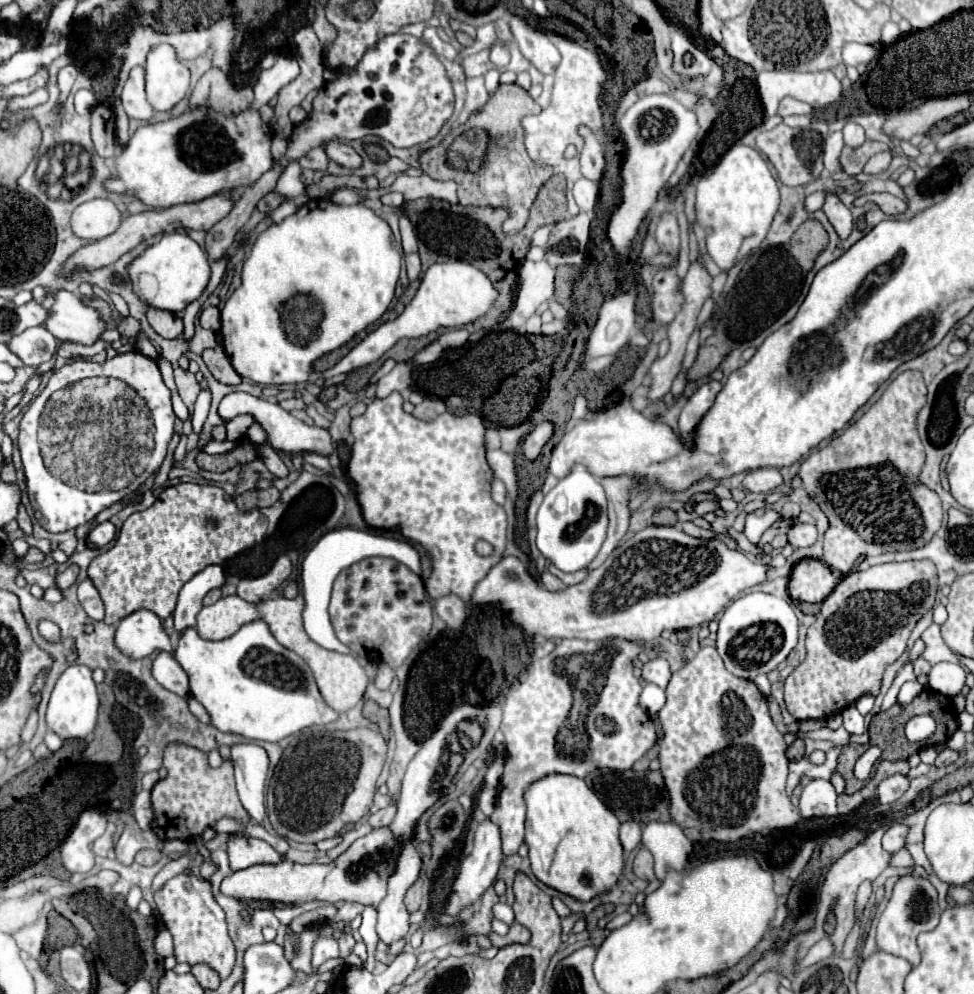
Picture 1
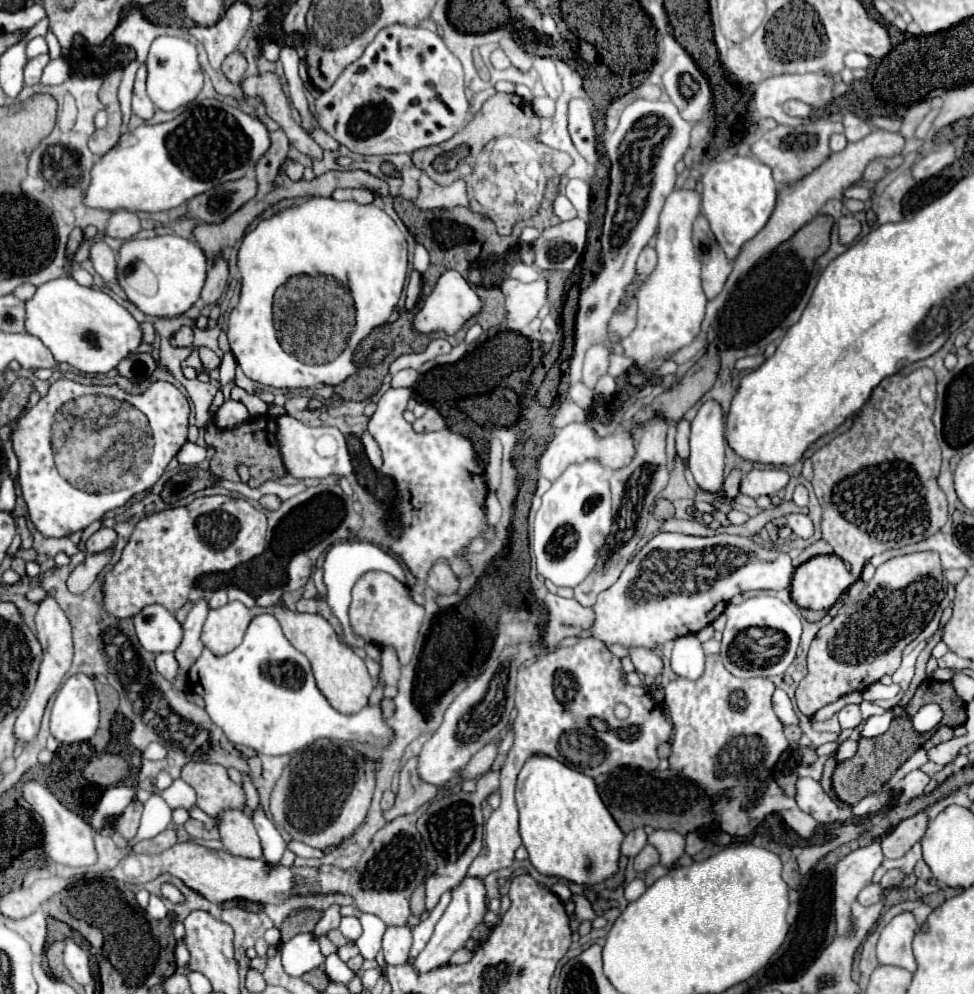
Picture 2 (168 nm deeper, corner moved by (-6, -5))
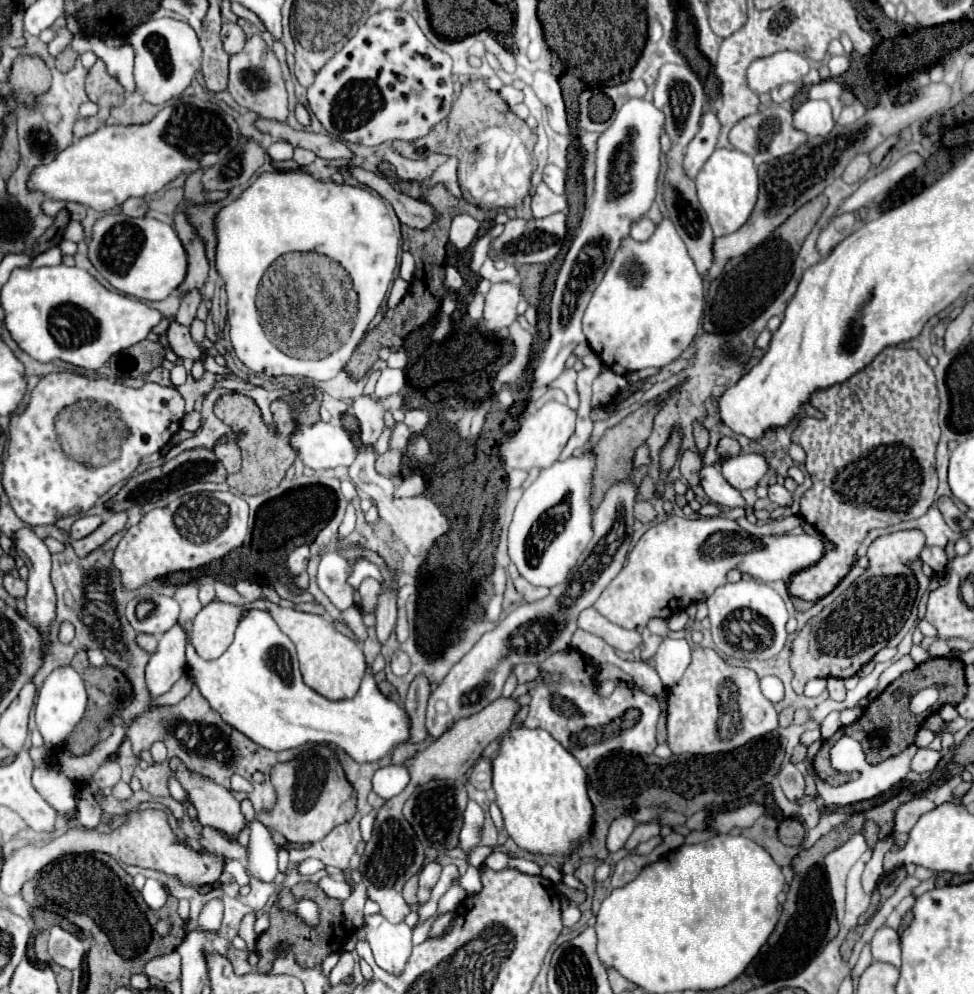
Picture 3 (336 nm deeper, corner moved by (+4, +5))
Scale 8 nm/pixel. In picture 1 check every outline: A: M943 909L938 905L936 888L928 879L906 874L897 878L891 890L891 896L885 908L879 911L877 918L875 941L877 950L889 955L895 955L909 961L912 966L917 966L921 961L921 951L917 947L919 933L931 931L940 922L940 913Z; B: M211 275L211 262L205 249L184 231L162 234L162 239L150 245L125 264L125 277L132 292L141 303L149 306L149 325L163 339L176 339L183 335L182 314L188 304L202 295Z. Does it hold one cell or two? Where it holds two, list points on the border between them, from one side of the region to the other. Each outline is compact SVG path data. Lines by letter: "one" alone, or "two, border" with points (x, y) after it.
A: one
B: two, border (149, 307), (169, 310), (179, 314)

